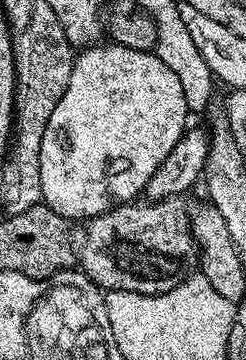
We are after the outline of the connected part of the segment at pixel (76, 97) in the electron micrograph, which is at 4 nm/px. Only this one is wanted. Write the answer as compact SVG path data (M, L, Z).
M95 44L87 47L75 57L72 76L68 80L68 88L64 88L64 96L60 96L60 104L56 104L56 109L52 111L52 116L48 120L48 128L44 128L44 141L40 143L42 202L50 206L52 212L56 212L61 218L67 220L75 220L74 218L89 220L97 214L107 214L115 206L133 203L145 191L148 180L152 180L156 168L160 168L160 164L164 164L164 156L168 156L168 152L172 152L172 148L176 148L176 144L188 129L188 123L186 123L188 107L184 96L184 87L180 85L180 76L176 76L176 72L172 72L172 68L168 68L168 64L164 64L164 60L160 60L157 53L149 50L124 48L117 44L102 45Z

